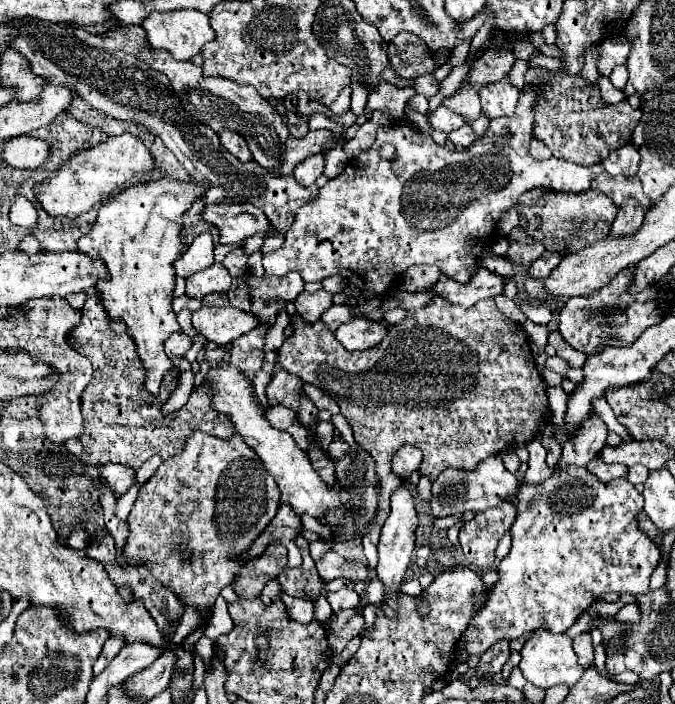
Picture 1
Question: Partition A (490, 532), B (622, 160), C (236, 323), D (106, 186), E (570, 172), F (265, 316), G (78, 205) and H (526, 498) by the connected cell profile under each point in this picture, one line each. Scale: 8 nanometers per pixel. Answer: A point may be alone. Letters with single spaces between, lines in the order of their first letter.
A
B
C
D G
E
F
H

